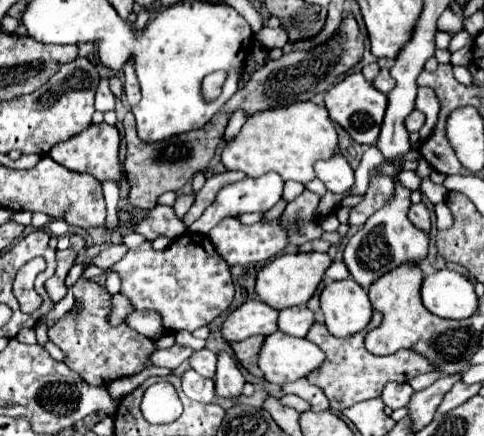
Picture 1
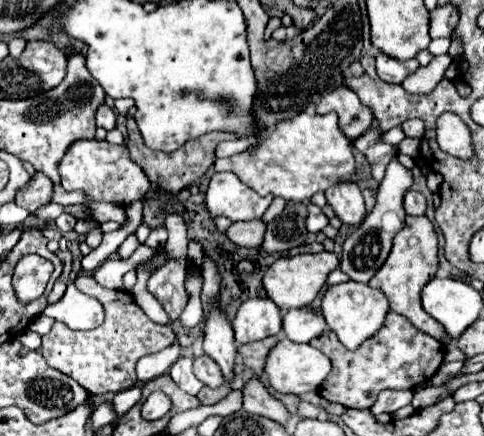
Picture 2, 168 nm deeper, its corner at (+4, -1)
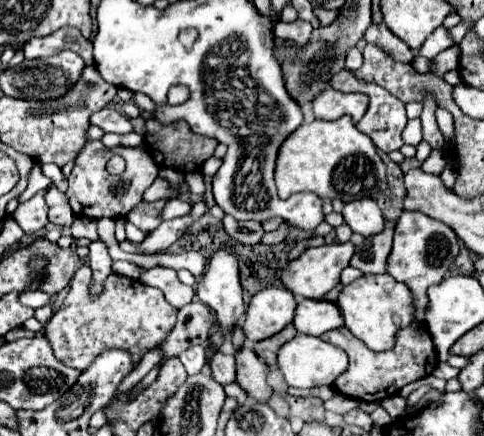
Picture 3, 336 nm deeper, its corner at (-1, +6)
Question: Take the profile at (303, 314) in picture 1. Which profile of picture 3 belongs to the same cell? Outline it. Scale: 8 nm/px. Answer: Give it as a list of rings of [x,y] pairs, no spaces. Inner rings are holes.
[[[302,299],[296,307],[294,323],[298,333],[316,335],[320,337],[328,329],[338,329],[344,325],[340,309],[330,301],[316,301],[316,299]]]

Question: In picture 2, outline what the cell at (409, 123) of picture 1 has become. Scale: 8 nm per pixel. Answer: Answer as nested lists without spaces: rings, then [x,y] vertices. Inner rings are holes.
[[[405,120],[403,124],[403,130],[405,130],[405,134],[407,136],[415,136],[415,138],[421,138],[423,136],[423,132],[425,132],[425,128],[423,128],[423,124],[421,124],[421,120]]]

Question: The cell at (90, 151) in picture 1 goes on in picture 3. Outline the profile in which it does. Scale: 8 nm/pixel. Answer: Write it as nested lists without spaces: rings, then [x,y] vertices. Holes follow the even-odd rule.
[[[88,141],[74,161],[72,173],[68,177],[66,197],[70,199],[74,215],[86,215],[92,219],[102,219],[102,217],[116,219],[124,217],[134,205],[142,201],[144,189],[148,189],[156,177],[158,177],[158,165],[154,165],[154,159],[146,149],[140,147],[108,149],[102,145],[102,141]],[[112,155],[122,155],[126,159],[126,171],[120,177],[112,177],[106,173],[106,163]]]

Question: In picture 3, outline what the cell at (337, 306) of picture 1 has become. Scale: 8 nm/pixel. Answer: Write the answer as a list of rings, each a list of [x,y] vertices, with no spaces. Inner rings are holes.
[[[362,275],[340,291],[336,305],[340,307],[344,325],[350,329],[350,333],[364,341],[372,351],[390,349],[394,345],[396,331],[410,325],[416,313],[412,309],[410,289],[406,289],[406,285],[400,281],[394,281],[390,275]]]

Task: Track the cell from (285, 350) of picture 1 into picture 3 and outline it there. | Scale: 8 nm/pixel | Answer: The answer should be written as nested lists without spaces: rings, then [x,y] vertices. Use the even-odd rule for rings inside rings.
[[[296,335],[292,341],[282,345],[278,351],[278,367],[284,373],[284,379],[290,387],[318,387],[318,385],[332,385],[334,379],[346,369],[348,357],[342,349],[322,341],[320,337],[310,337],[310,335]]]

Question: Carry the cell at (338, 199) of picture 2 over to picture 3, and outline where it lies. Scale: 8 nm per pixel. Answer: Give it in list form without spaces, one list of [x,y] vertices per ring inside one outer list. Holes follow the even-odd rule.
[[[370,197],[348,201],[342,209],[342,217],[352,227],[352,231],[362,237],[370,237],[372,233],[382,231],[382,223],[384,223],[378,203]]]

